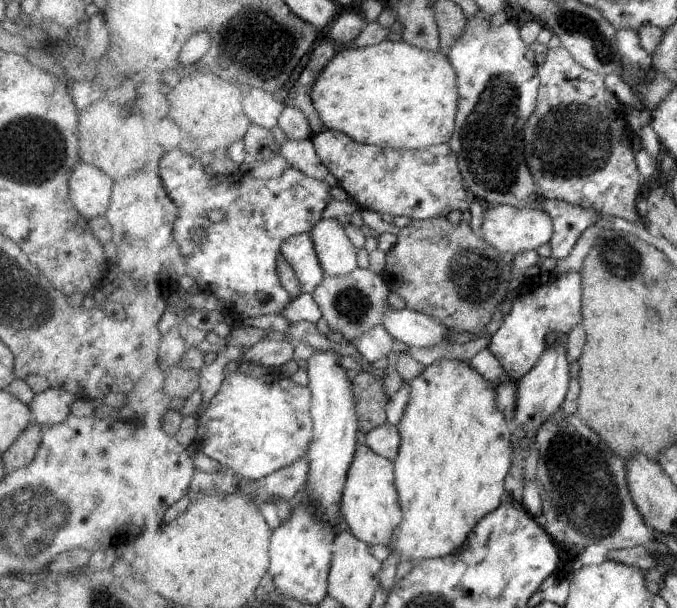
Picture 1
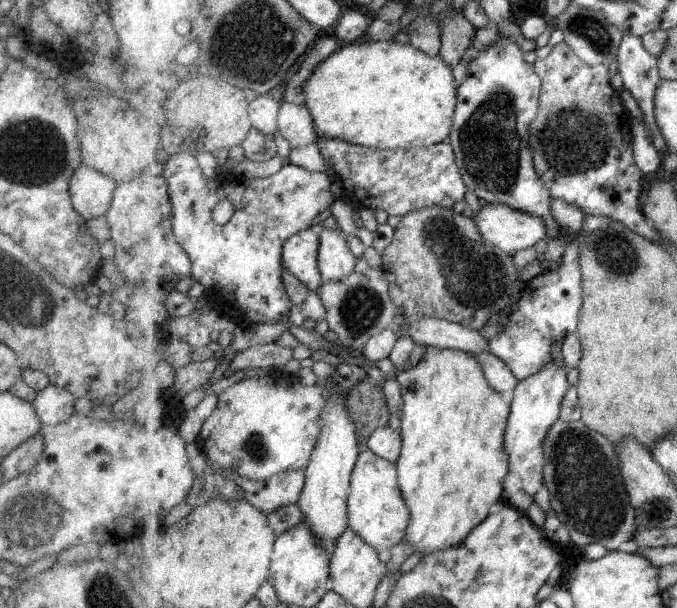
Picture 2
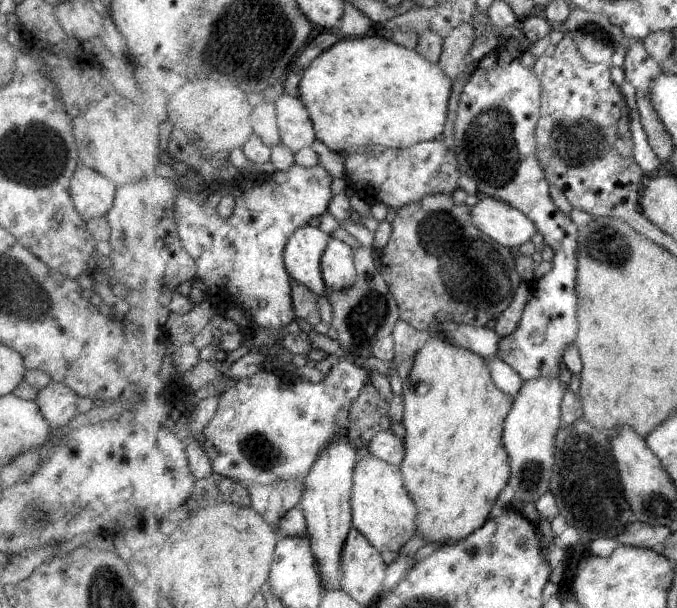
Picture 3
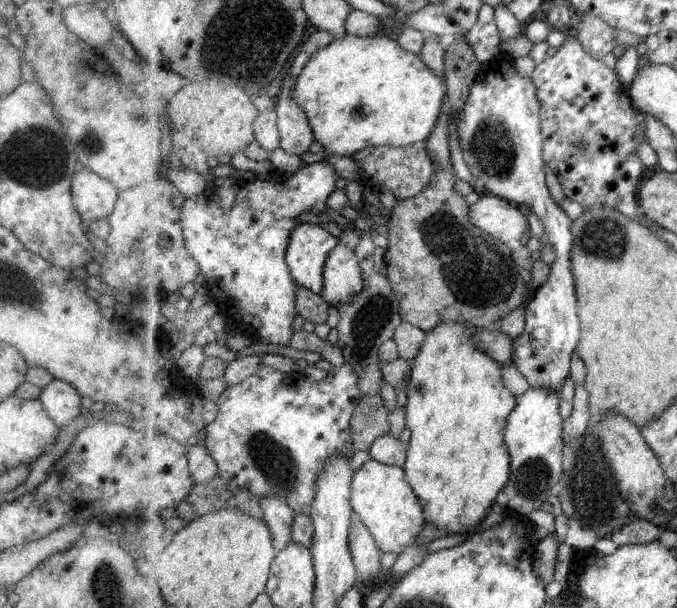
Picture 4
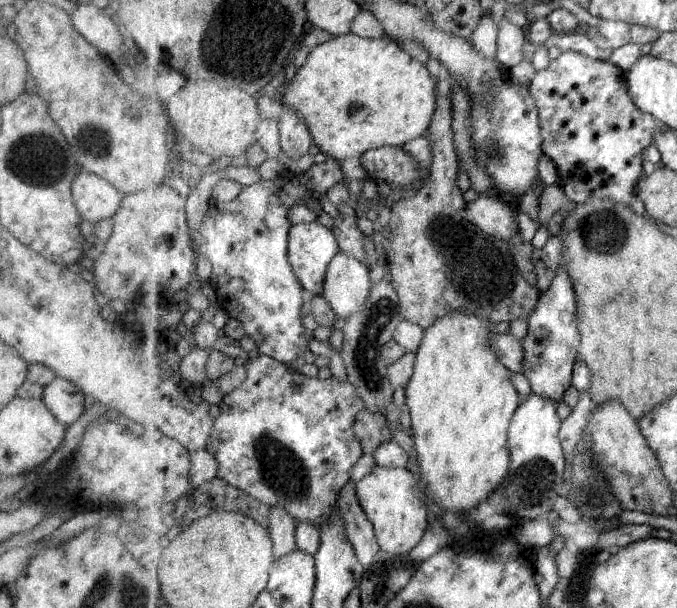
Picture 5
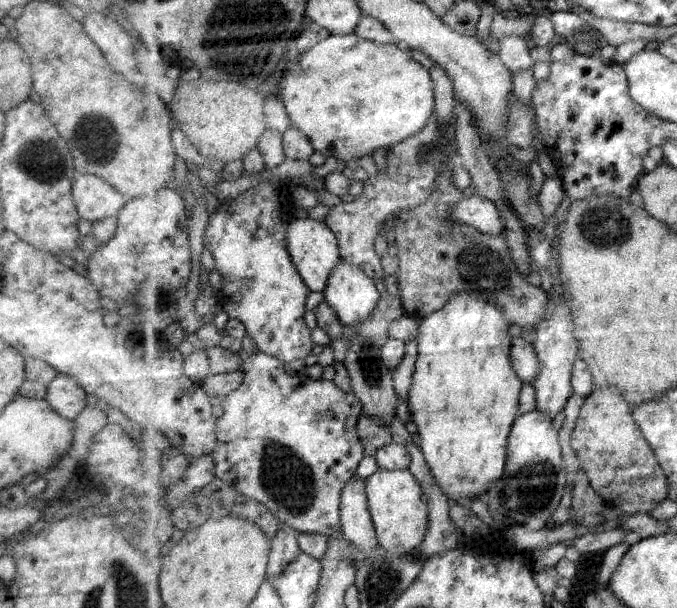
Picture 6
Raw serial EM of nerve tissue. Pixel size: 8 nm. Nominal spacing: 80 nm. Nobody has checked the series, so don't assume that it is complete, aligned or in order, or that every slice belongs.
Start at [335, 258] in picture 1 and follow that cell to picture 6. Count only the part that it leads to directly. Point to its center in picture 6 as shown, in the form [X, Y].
[354, 295]

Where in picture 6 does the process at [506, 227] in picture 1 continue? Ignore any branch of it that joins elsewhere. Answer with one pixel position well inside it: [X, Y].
[475, 211]

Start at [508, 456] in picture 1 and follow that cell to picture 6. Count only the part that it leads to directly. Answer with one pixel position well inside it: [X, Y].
[465, 397]

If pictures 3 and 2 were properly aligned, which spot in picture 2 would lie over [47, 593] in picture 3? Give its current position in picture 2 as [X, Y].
[47, 593]

